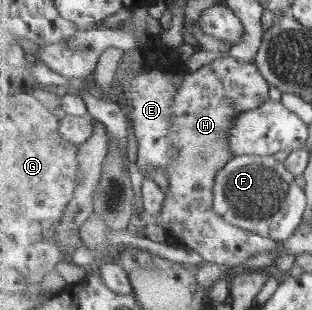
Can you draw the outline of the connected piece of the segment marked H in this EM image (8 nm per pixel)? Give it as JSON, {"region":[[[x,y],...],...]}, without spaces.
{"region":[[[226,54],[185,75],[173,99],[169,138],[175,149],[167,176],[170,186],[163,211],[154,221],[181,244],[195,250],[204,261],[237,267],[257,254],[279,249],[277,245],[281,247],[277,240],[227,222],[215,210],[217,174],[234,157],[229,130],[239,114],[255,110],[270,100],[269,84],[257,64]]]}

